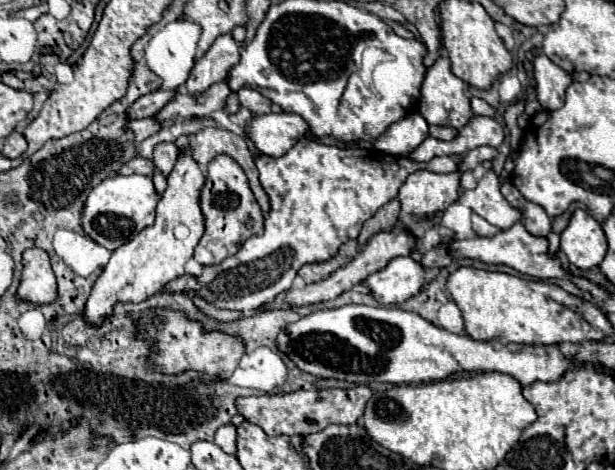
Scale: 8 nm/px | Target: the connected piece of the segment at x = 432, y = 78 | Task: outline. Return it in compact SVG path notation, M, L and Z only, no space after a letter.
M442 55L424 75L420 93L420 115L426 119L428 125L438 127L466 127L474 117L470 99L464 95L464 83L450 71L450 61L446 55Z

